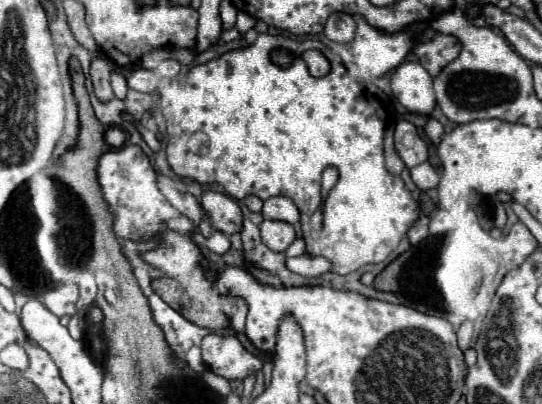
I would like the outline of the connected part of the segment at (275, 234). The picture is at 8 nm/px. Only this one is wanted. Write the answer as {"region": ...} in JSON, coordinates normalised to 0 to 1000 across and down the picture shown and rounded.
{"region":[[[487,545],[480,559],[480,579],[483,599],[506,624],[524,624],[546,594],[542,559],[517,545]]]}

